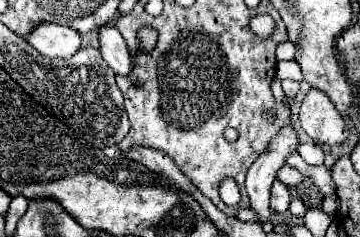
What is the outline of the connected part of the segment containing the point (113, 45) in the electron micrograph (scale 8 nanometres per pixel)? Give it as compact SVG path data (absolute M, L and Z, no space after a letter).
M103 25L99 29L99 51L103 61L119 75L127 75L133 69L125 39L113 25Z

